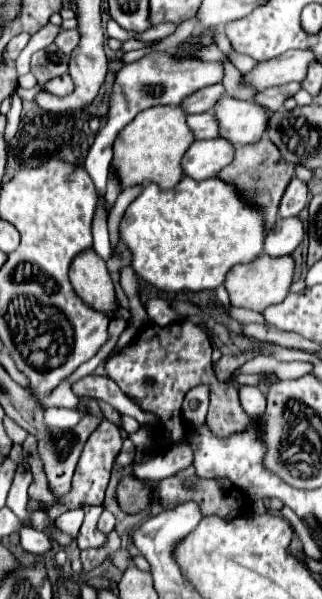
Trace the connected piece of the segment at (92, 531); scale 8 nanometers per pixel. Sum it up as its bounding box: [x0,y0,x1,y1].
[76,507,106,549]

